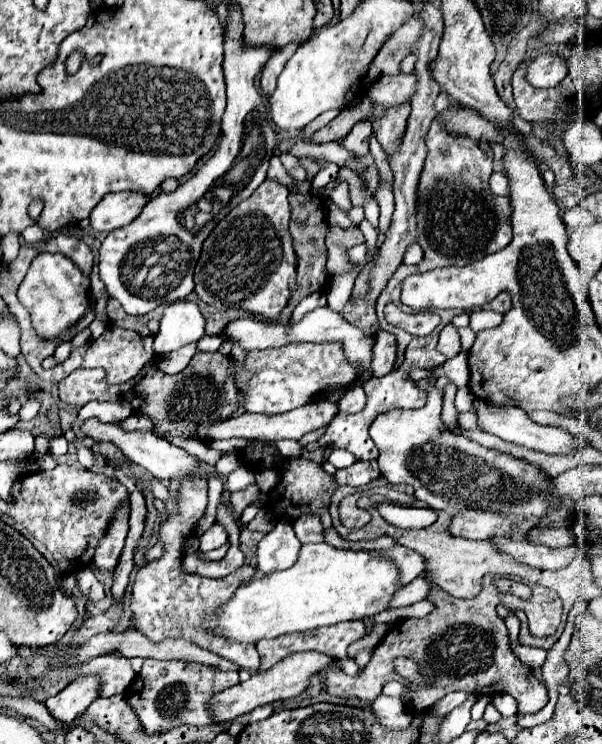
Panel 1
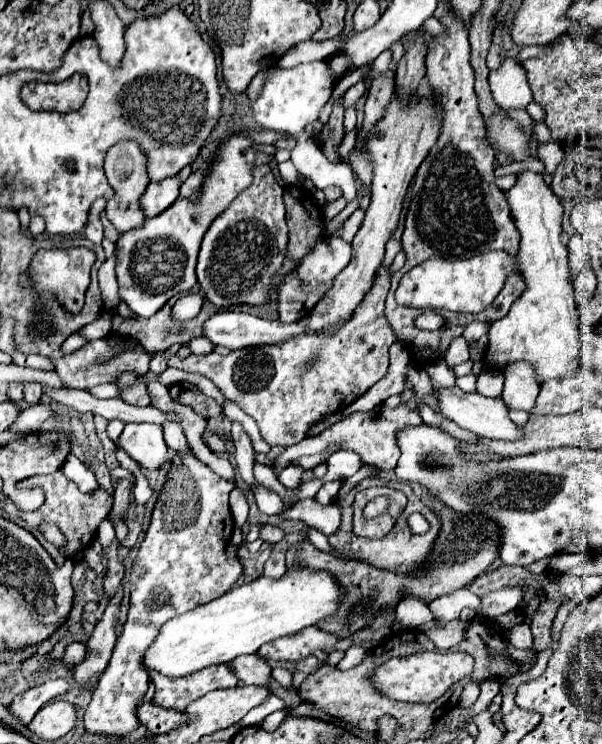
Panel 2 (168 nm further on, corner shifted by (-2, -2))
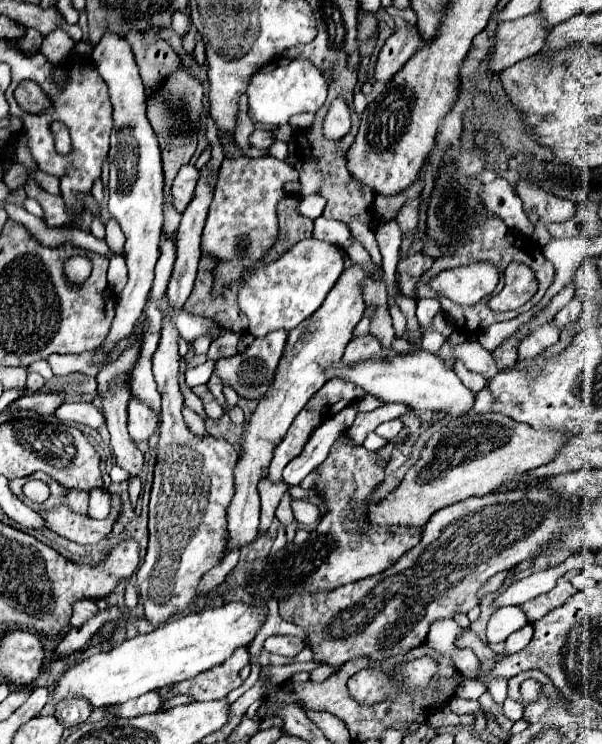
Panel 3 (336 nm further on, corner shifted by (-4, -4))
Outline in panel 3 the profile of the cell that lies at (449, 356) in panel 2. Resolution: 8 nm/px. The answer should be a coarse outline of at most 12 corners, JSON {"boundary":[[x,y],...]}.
{"boundary":[[456,361],[456,374],[472,393],[487,385],[478,373],[470,373],[464,363]]}

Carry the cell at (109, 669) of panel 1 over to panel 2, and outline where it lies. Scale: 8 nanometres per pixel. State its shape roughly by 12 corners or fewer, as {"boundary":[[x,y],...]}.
{"boundary":[[48,679],[16,695],[8,709],[28,725],[48,703],[68,691],[66,679]]}

